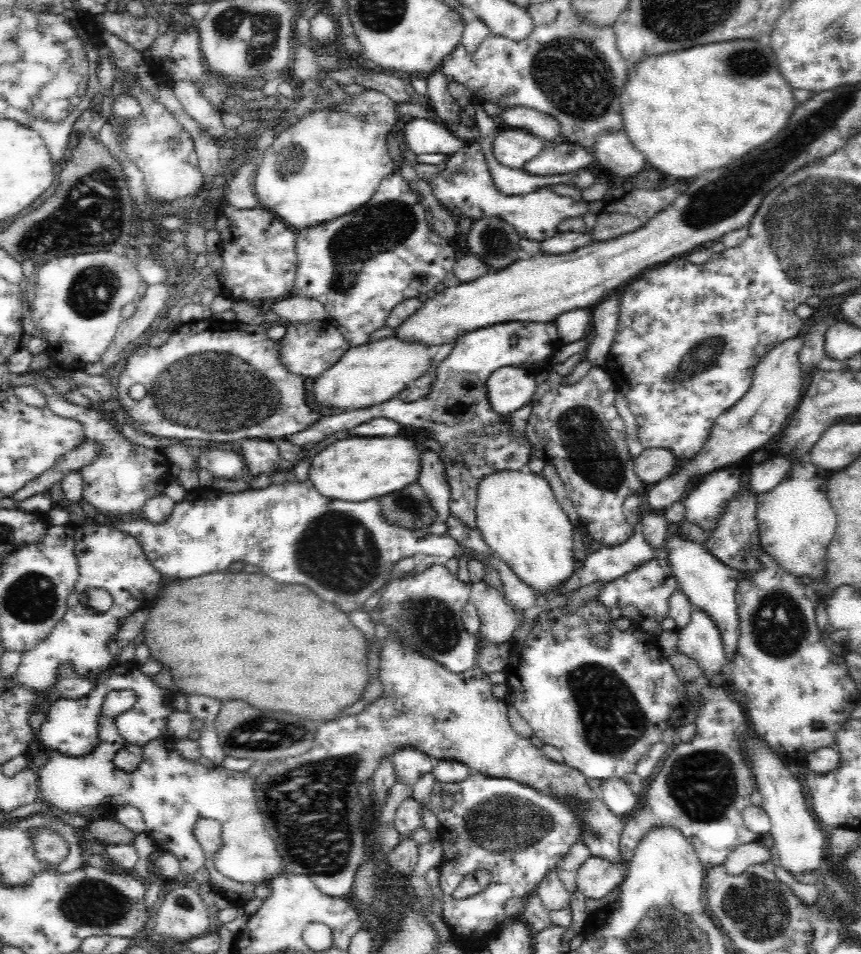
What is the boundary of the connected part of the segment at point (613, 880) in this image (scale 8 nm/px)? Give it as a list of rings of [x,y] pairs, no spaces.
[[[588,857],[577,872],[577,890],[586,899],[602,900],[624,880],[625,864],[600,857]]]

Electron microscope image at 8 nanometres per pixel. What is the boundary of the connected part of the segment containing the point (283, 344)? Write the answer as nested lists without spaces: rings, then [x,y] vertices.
[[[278,320],[274,324],[282,324],[285,327],[284,336],[275,341],[278,345],[278,361],[292,374],[301,377],[314,379],[320,376],[326,368],[334,366],[350,347],[344,335],[329,320],[310,320],[310,322]]]

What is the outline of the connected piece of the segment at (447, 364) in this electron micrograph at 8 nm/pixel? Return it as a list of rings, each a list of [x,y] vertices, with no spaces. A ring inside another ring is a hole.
[[[554,320],[552,322],[503,322],[470,331],[455,340],[455,346],[450,354],[436,368],[436,380],[433,381],[429,393],[425,397],[420,397],[414,402],[404,402],[402,399],[394,397],[378,404],[378,406],[366,408],[366,410],[342,411],[341,414],[321,417],[307,430],[298,432],[297,434],[290,434],[290,437],[283,437],[282,442],[298,446],[304,450],[323,441],[332,434],[344,432],[344,430],[352,431],[356,426],[365,424],[374,418],[386,418],[398,422],[403,428],[430,430],[430,433],[434,433],[434,440],[442,446],[442,452],[439,453],[439,456],[445,464],[446,479],[451,489],[449,509],[466,526],[477,528],[474,510],[477,489],[481,479],[488,474],[502,470],[520,471],[526,469],[526,462],[528,462],[528,458],[532,453],[531,445],[527,441],[513,436],[513,432],[510,430],[510,418],[499,416],[490,409],[488,395],[486,395],[486,378],[494,370],[507,366],[522,367],[523,369],[527,368],[533,371],[540,370],[542,366],[546,366],[546,364],[549,366],[551,364],[553,356],[561,346],[563,346],[563,343],[557,335],[557,325],[554,323]],[[513,337],[517,339],[515,345],[512,345]]]

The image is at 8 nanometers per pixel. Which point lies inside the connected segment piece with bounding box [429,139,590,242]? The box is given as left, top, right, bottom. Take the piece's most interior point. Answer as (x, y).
(464, 186)

